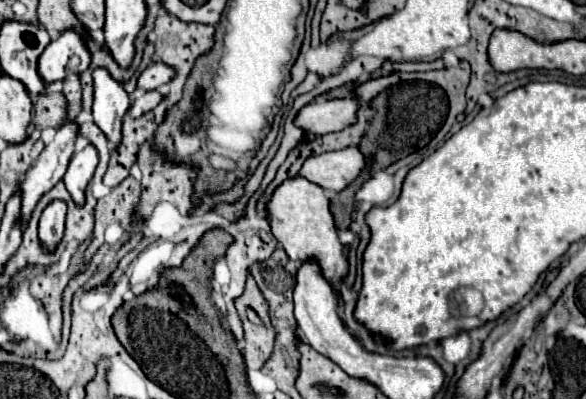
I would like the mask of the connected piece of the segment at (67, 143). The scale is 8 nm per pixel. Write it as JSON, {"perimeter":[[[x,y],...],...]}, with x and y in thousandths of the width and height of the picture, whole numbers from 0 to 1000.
{"perimeter":[[[131,303],[111,308],[108,318],[97,323],[94,348],[73,373],[63,414],[43,434],[43,449],[36,454],[39,564],[46,559],[67,494],[80,484],[111,439],[114,409],[128,378],[131,348],[135,348],[135,308]]]}

